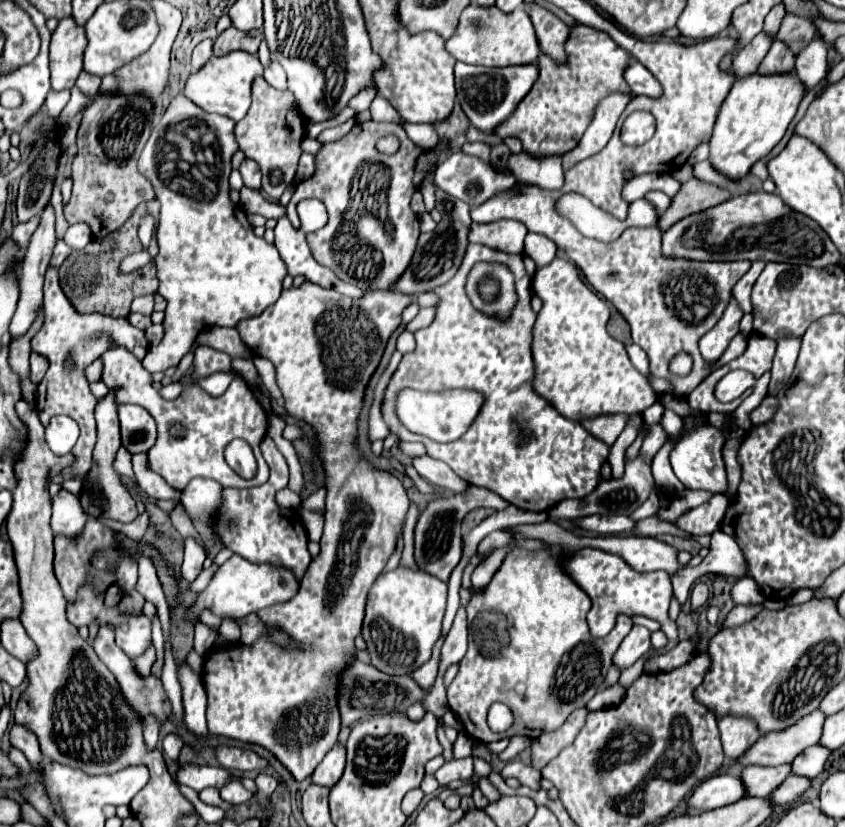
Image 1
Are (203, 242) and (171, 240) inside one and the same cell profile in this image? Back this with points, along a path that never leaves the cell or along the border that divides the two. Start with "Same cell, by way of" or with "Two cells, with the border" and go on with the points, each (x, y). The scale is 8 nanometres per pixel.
Same cell, by way of (187, 238)

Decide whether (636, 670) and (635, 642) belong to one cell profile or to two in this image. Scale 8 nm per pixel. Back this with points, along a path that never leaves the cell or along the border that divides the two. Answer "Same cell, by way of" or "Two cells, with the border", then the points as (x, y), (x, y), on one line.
Two cells, with the border (621, 670), (625, 670), (634, 665), (643, 655), (645, 655), (652, 648)

